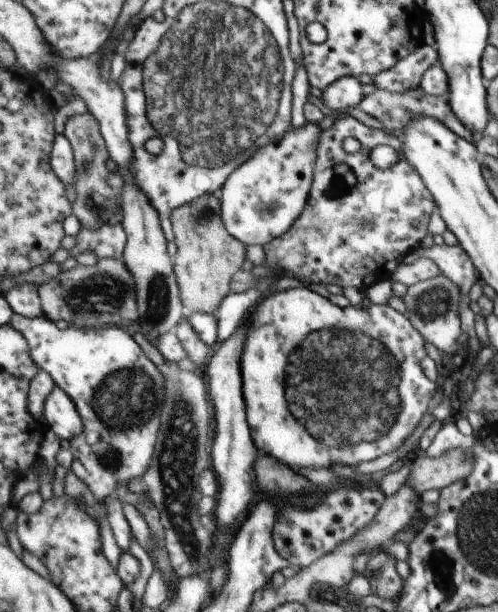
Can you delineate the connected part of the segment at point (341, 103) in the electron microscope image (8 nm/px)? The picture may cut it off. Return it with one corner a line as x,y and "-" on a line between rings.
353,76
342,77
338,82
332,83
323,93
323,101
334,111
359,107
365,99
362,93
364,80

